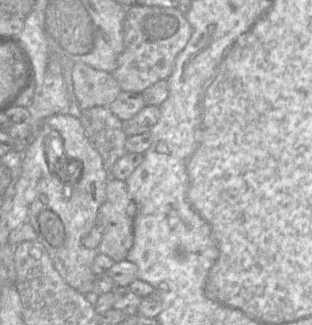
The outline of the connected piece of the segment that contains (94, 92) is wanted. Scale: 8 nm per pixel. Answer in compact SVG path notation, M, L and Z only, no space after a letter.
M82 62L73 64L71 78L80 110L108 107L121 92L111 73L94 69Z

